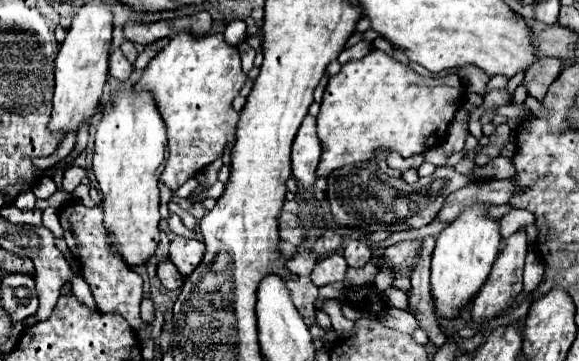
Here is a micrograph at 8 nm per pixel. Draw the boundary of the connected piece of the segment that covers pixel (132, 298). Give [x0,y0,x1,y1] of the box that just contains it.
[60,203,144,331]

